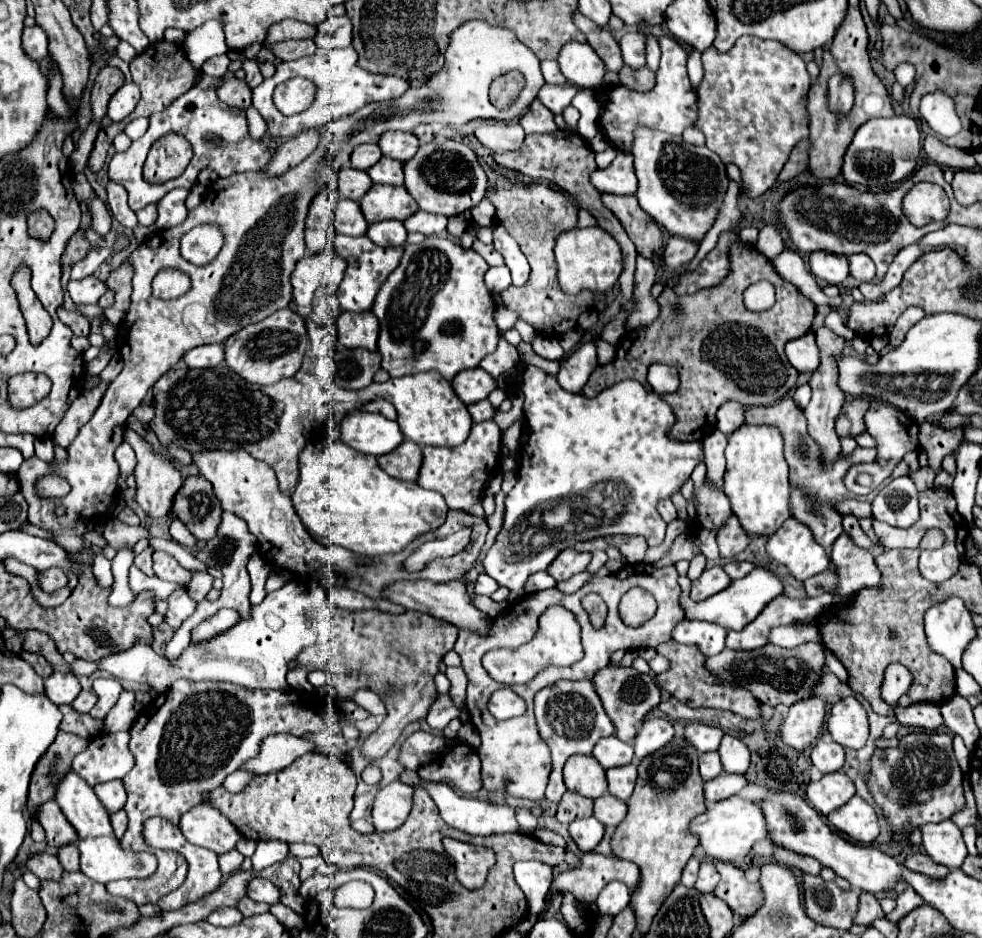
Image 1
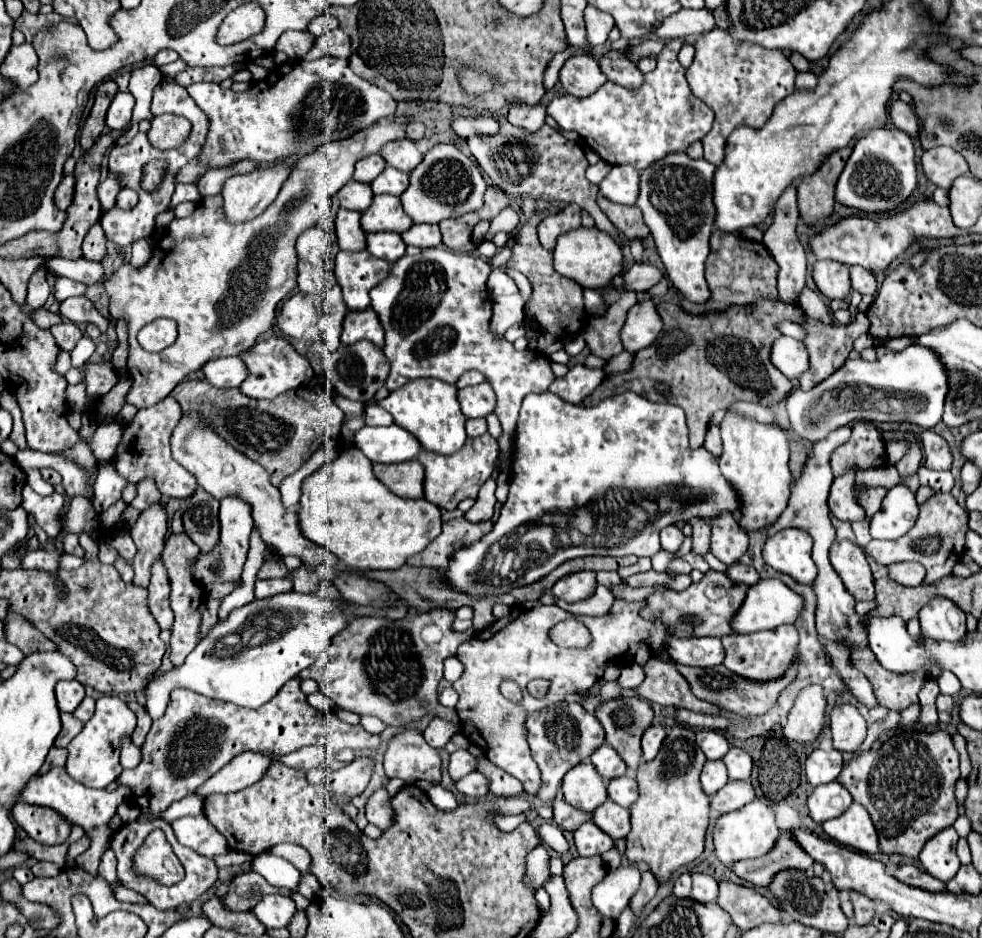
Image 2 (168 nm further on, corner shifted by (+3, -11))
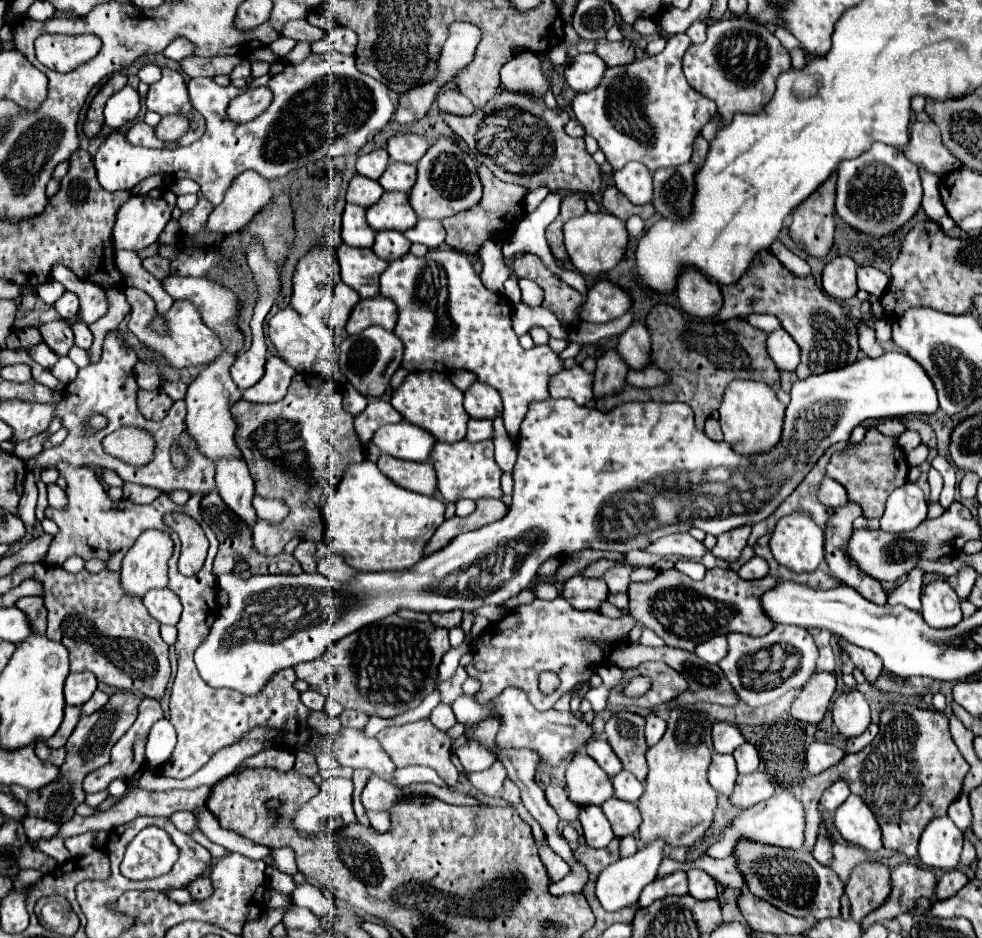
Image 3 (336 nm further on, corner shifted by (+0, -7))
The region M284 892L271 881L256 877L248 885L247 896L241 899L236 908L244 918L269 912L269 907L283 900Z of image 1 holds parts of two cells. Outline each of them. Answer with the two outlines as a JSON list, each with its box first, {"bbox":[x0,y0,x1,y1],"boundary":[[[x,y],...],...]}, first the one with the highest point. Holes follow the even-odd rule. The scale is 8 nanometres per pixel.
[{"bbox":[247,877,284,905],"boundary":[[[256,877],[248,885],[247,896],[253,901],[275,905],[283,900],[284,892],[280,886],[273,885],[271,881]]]},{"bbox":[236,896,270,918],"boundary":[[[249,896],[241,899],[240,903],[236,906],[238,912],[242,913],[244,918],[268,913],[269,907],[270,905],[266,903],[253,901]]]}]

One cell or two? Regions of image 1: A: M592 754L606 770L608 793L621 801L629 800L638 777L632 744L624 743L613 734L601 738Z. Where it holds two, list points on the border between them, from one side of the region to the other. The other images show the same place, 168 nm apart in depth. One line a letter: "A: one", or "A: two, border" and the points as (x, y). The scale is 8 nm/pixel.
A: two, border (634, 762), (619, 766), (605, 769)

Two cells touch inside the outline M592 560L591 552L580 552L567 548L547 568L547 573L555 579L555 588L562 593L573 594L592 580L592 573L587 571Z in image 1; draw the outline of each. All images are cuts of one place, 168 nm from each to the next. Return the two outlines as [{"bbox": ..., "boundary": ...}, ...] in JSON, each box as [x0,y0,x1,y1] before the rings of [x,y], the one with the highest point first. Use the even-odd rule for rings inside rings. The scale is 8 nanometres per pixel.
[{"bbox":[547,548,592,581],"boundary":[[[567,548],[547,568],[547,573],[558,581],[565,581],[573,575],[584,572],[592,560],[591,552],[580,552],[574,548]]]},{"bbox":[555,570,592,595],"boundary":[[[586,570],[577,575],[573,575],[573,577],[570,577],[565,581],[556,582],[555,588],[559,589],[562,593],[566,593],[566,595],[573,594],[574,592],[576,593],[579,591],[579,589],[590,580],[592,580],[592,573],[589,573],[589,571]]]}]

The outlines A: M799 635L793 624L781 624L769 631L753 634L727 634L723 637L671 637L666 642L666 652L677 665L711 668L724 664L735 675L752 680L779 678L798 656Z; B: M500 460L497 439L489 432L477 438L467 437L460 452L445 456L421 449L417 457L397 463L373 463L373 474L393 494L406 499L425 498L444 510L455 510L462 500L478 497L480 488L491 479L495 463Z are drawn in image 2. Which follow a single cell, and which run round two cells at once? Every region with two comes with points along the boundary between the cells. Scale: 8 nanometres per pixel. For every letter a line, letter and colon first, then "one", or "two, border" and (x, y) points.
A: two, border (721, 637), (720, 641), (724, 651), (723, 663)
B: two, border (416, 457), (423, 468), (423, 496)

